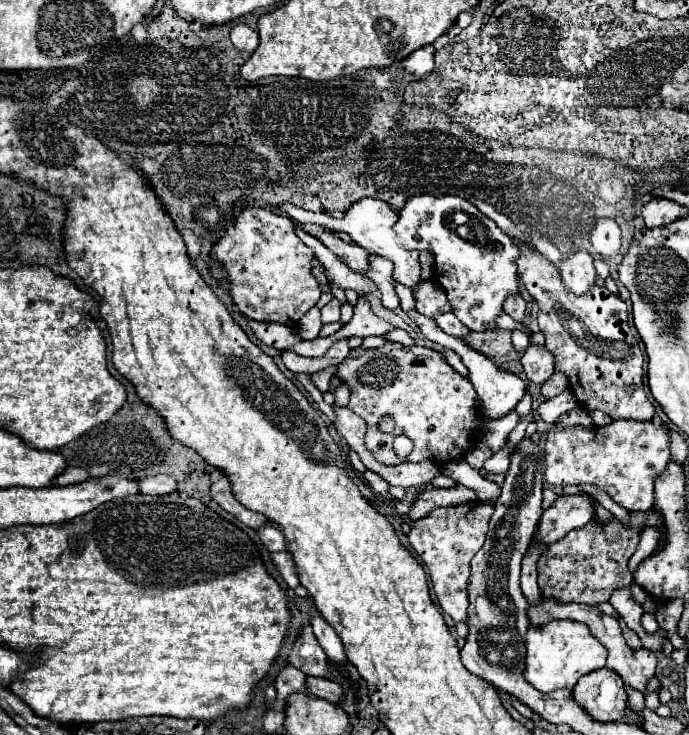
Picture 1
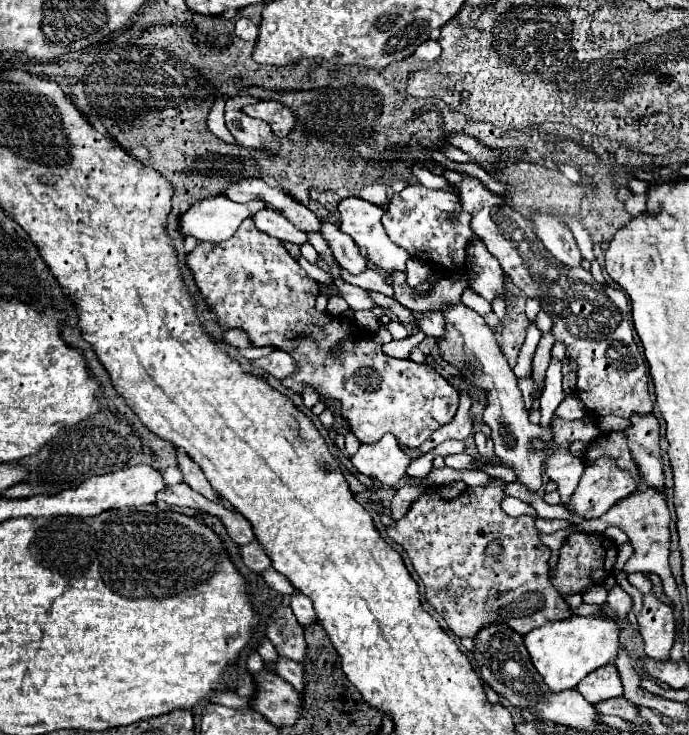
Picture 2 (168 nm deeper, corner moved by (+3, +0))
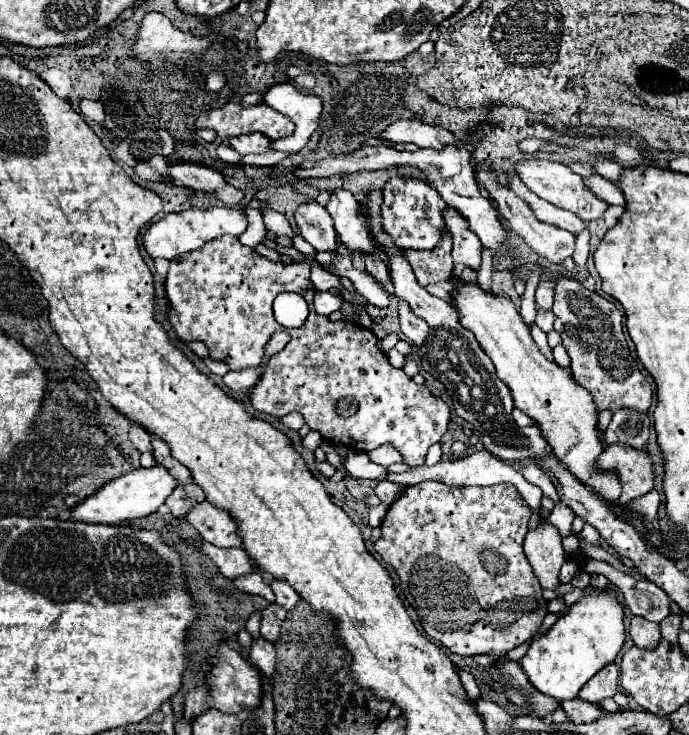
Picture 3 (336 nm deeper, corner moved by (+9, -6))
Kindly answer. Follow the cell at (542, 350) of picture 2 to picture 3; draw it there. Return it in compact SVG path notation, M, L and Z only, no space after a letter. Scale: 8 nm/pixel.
M537 311L537 317L535 317L535 323L547 333L553 329L553 321L555 321L555 315L553 311Z

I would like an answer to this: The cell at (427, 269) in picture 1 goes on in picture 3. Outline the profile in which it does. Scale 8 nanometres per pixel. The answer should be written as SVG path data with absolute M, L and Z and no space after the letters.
M401 299L399 301L399 323L401 323L401 333L413 343L421 345L429 333L429 325L423 319L417 319L413 311L409 311L409 305Z

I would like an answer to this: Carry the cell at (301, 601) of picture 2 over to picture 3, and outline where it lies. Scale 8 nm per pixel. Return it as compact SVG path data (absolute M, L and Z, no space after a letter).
M273 579L273 581L271 581L271 589L273 589L275 597L277 597L277 603L283 605L285 609L291 609L291 607L297 605L299 595L297 595L297 591L295 591L287 581L283 581L283 579Z

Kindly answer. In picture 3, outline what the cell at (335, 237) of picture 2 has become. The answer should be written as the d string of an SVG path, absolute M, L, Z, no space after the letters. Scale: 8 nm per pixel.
M307 201L297 207L295 211L295 225L299 235L311 243L317 251L331 251L337 249L337 233L333 227L333 219L325 207L317 201Z

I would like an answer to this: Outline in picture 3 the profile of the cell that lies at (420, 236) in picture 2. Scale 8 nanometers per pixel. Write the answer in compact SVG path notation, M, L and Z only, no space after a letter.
M393 177L383 187L383 229L391 235L393 241L397 241L397 247L401 249L433 249L441 241L441 229L443 229L443 209L447 203L441 203L441 197L429 183L421 179L411 177Z

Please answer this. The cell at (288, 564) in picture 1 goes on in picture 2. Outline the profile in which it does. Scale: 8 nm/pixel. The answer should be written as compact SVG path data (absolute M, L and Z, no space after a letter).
M253 541L249 547L247 547L247 545L245 545L245 547L241 547L241 555L243 555L245 565L247 565L249 569L257 571L257 573L263 573L265 569L269 569L269 567L271 567L269 557L267 557L261 549L263 549L263 547L261 547L257 541Z

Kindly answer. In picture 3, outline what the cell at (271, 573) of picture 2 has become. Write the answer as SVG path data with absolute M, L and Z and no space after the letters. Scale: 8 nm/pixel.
M257 571L233 579L233 585L235 585L239 591L243 591L243 593L259 595L265 598L269 603L275 602L275 595L270 585L261 579L261 575L259 575Z

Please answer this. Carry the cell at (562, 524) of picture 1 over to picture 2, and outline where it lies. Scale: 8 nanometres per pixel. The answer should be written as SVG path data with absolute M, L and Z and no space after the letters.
M595 461L595 465L585 467L579 487L565 507L583 519L597 519L633 491L635 481L629 473L615 469L613 461Z

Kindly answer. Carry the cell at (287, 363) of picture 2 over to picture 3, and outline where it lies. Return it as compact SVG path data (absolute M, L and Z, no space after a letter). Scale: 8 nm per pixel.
M245 369L245 371L229 371L229 373L225 373L225 377L223 377L223 381L225 381L225 385L231 389L231 391L235 391L235 393L245 393L245 391L249 391L249 387L253 387L253 383L257 383L257 375L261 373L261 369L257 369L257 371L253 371L253 369Z

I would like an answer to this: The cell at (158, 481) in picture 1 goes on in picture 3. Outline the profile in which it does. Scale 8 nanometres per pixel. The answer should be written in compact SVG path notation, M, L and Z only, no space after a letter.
M199 503L195 511L189 511L187 521L199 531L199 535L217 547L241 547L237 523L229 511L211 503Z

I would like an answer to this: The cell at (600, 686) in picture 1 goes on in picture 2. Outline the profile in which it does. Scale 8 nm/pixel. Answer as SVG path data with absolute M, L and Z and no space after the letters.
M613 663L605 665L603 669L599 669L595 673L589 673L577 685L577 691L583 693L583 697L587 697L587 701L591 701L593 705L623 695L619 673L617 673L617 669L615 669Z

